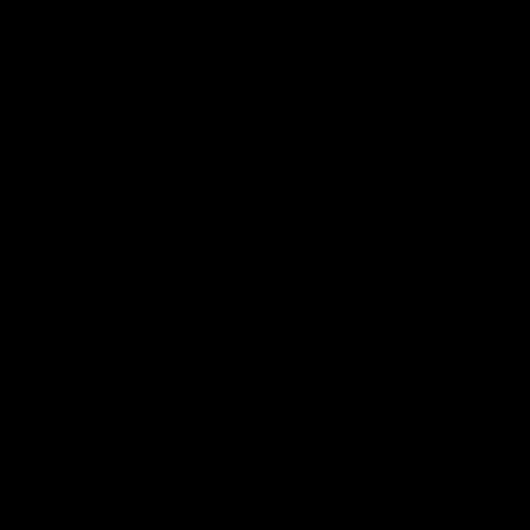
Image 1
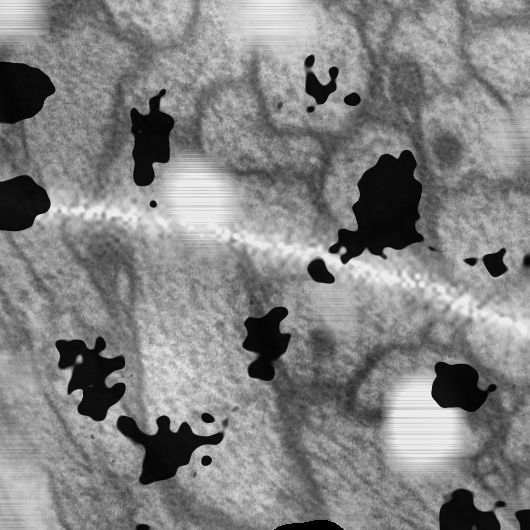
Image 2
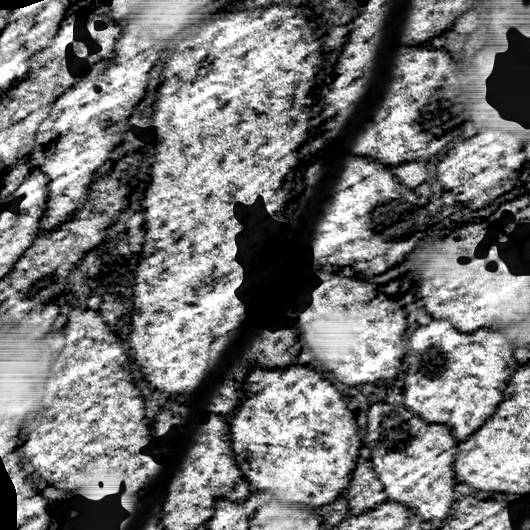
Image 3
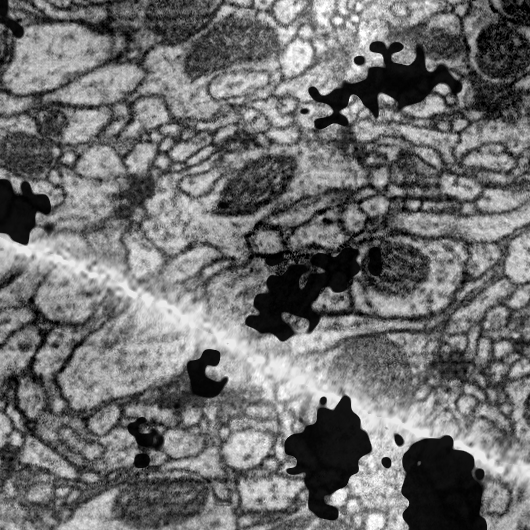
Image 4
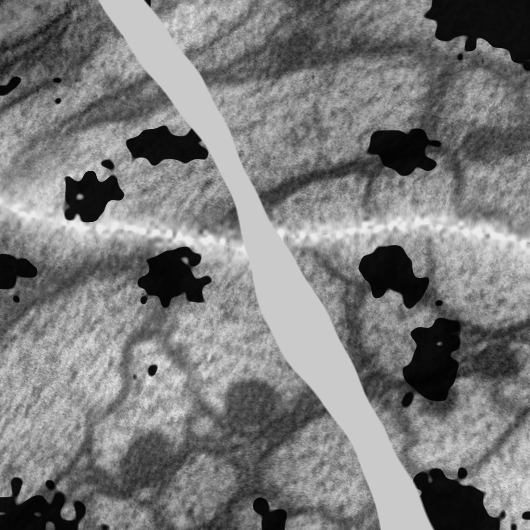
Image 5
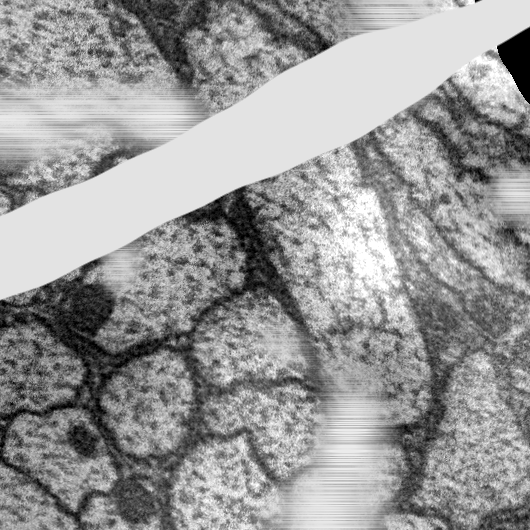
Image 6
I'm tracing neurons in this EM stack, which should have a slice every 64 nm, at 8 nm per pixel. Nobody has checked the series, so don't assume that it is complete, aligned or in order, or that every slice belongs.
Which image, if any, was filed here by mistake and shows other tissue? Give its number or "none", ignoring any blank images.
4

